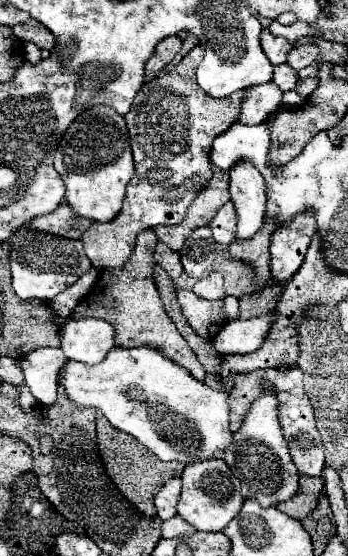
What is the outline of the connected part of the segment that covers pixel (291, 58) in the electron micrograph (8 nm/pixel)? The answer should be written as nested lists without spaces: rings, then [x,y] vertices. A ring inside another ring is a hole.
[[[306,43],[306,45],[300,45],[300,47],[292,49],[292,53],[288,55],[288,65],[292,69],[300,71],[300,69],[312,65],[316,61],[316,57],[318,57],[318,47]]]

